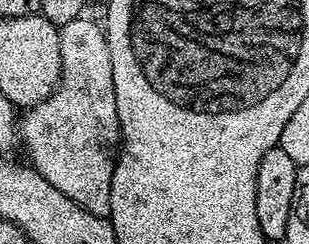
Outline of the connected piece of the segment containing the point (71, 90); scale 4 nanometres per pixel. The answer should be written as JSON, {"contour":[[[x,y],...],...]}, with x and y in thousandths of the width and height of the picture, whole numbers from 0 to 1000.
{"contour":[[[285,66],[227,82],[227,98],[191,111],[201,197],[201,295],[181,373],[123,430],[74,455],[58,500],[58,566],[91,611],[87,660],[107,697],[162,738],[188,787],[214,787],[239,836],[265,836],[278,869],[350,893],[356,881],[356,754],[369,738],[369,689],[382,619],[395,594],[388,496],[369,393],[369,279],[356,262],[356,197],[340,111],[294,90]]]}

